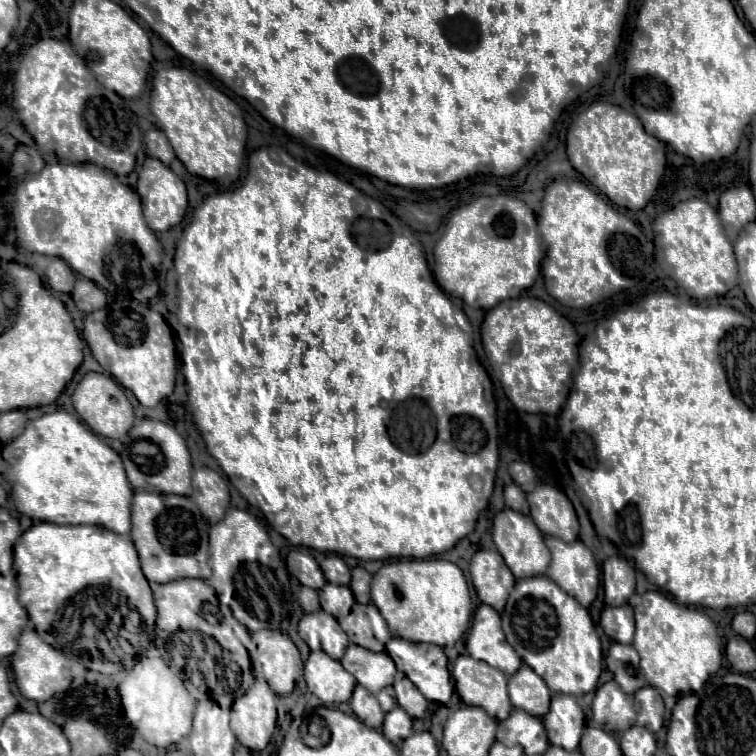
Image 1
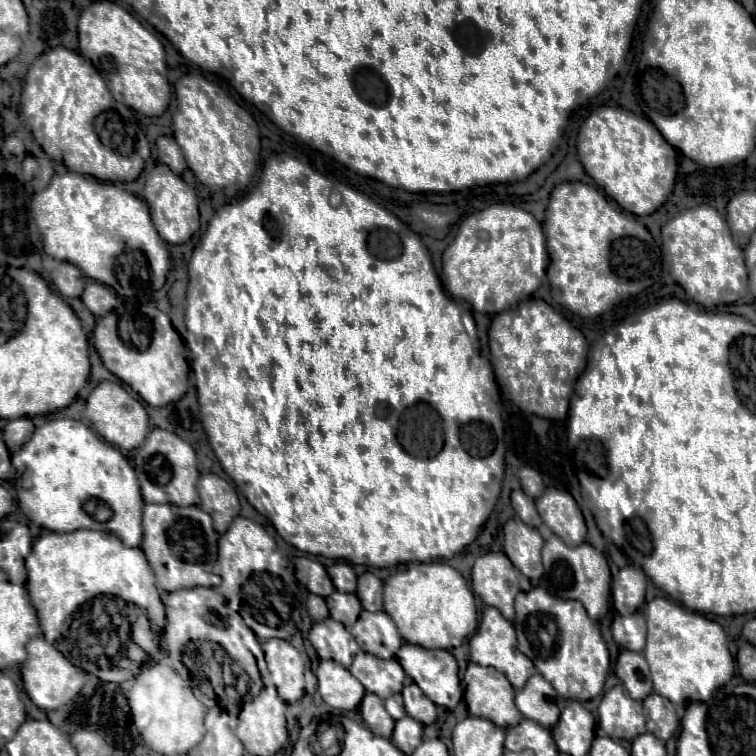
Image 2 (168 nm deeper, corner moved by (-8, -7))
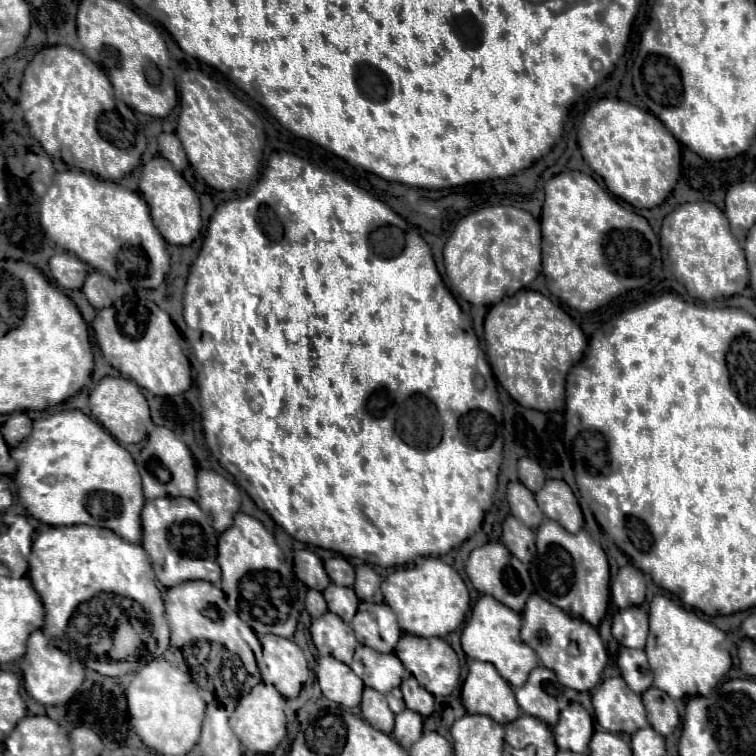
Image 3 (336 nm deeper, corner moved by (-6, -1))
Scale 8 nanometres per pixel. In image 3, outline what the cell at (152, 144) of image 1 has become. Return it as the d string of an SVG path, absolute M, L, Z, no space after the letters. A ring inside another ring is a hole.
M161 133L157 137L159 141L159 153L171 161L171 165L177 171L183 171L187 167L187 155L179 143L179 139L175 137L175 133Z

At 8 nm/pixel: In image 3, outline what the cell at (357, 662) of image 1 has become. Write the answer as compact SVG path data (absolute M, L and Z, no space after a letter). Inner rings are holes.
M357 645L351 669L367 687L381 693L389 693L393 687L399 687L405 671L397 655L377 653L365 645Z

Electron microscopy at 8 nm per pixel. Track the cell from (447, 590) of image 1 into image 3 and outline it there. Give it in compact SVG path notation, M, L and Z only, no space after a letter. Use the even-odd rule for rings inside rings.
M421 557L411 567L391 573L383 583L381 591L385 603L395 611L403 631L419 637L445 637L459 629L469 611L469 591L461 575L437 557Z

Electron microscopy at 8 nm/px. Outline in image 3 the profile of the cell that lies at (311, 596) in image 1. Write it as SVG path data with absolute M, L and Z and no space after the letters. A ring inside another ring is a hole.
M309 589L309 591L307 591L305 607L307 607L307 611L309 611L309 615L311 615L313 619L321 617L321 615L327 611L327 603L325 603L323 595L321 595L319 591L315 591L315 589Z

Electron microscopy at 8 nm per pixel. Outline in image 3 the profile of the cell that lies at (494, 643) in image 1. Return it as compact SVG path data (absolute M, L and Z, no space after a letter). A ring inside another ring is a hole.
M481 595L461 635L463 651L471 659L493 663L495 669L503 675L503 679L507 679L513 687L521 687L527 681L527 675L531 673L531 669L539 665L539 661L537 661L535 651L519 639L519 627L521 627L519 613L501 605L491 595Z

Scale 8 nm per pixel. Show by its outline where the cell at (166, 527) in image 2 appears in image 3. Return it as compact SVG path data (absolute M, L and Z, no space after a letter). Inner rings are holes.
M169 497L149 501L143 507L141 523L143 523L141 545L153 561L155 577L165 587L175 587L189 579L203 579L211 583L219 581L221 571L215 561L217 535L215 535L215 529L207 523L207 515L199 509L195 501L183 499L183 497L179 497L177 501L171 501Z

